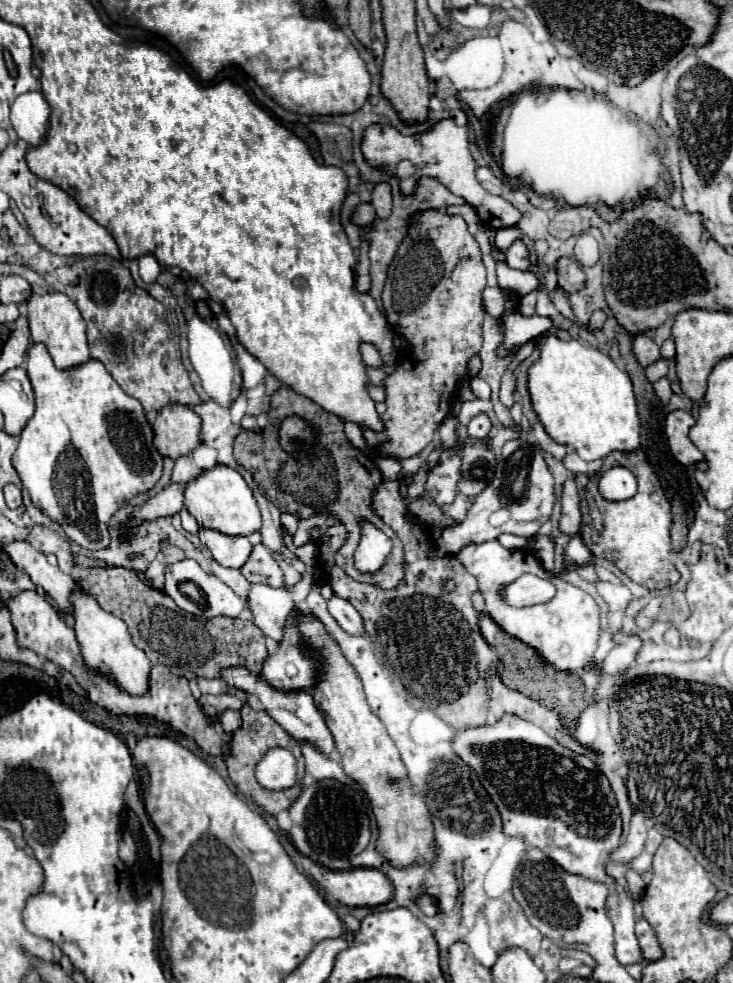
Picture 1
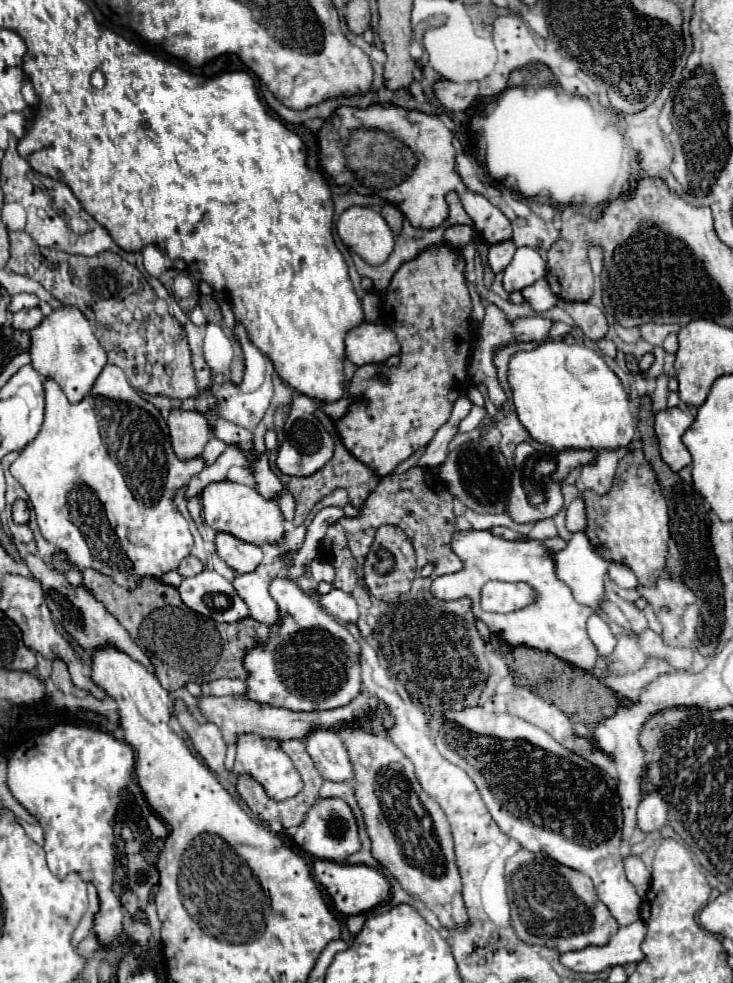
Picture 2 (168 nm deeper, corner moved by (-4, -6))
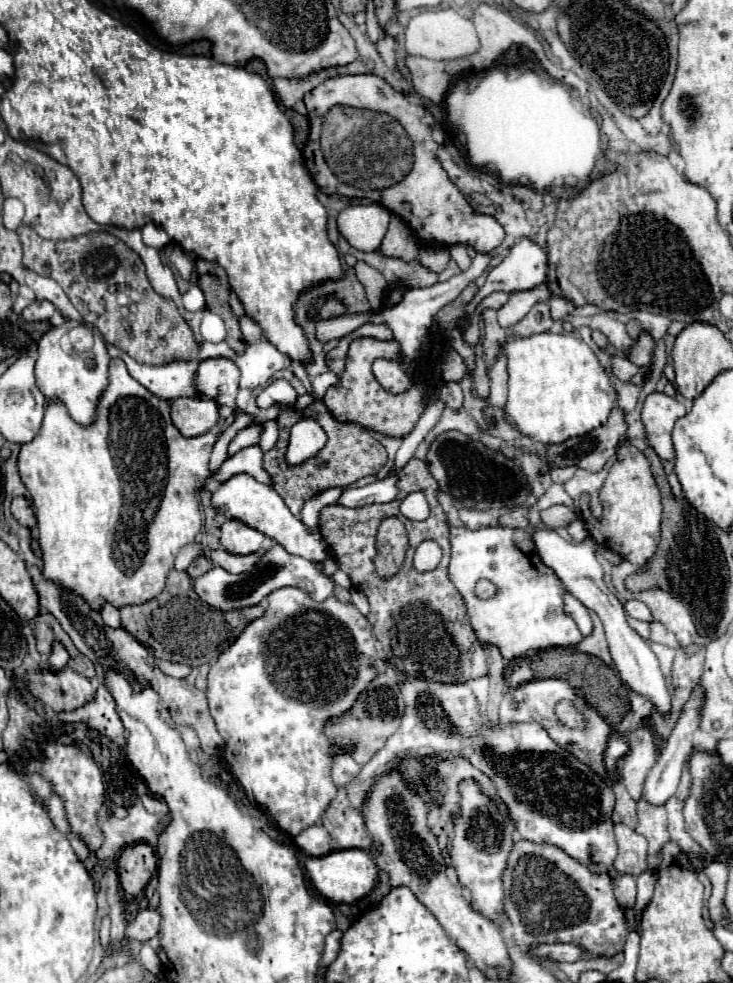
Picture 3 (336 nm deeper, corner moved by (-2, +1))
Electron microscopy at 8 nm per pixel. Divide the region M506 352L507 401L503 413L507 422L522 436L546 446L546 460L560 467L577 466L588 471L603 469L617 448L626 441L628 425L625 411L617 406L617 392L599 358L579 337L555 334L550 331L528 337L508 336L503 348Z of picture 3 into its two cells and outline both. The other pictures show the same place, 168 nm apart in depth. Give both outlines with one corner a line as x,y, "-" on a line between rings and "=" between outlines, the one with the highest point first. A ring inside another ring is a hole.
550,331
528,337
508,336
503,348
506,352
507,401
503,413
507,422
522,436
544,446
563,443
572,437
581,437
608,421
611,409
617,406
617,392
599,358
579,337
555,334
=
619,406
611,409
608,421
601,427
589,431
581,437
572,437
563,441
563,443
556,443
546,446
546,460
555,462
560,467
577,466
577,468
584,468
588,471
597,472
603,469
607,464
609,458
616,456
617,448
623,441
626,441
628,425
626,423
625,411

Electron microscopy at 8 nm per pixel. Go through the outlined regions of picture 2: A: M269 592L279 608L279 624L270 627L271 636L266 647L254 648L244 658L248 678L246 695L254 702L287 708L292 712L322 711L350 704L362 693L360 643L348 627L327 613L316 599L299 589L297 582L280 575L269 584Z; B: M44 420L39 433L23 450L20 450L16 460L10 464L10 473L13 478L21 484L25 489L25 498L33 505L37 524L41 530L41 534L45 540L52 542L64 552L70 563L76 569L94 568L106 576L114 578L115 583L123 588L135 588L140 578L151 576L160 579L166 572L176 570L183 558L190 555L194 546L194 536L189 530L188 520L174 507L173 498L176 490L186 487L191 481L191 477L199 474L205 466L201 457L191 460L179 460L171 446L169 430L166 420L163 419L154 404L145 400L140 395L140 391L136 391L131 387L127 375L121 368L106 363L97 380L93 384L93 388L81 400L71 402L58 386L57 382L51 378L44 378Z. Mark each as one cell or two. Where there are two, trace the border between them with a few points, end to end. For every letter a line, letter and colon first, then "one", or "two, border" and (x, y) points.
A: one
B: one

